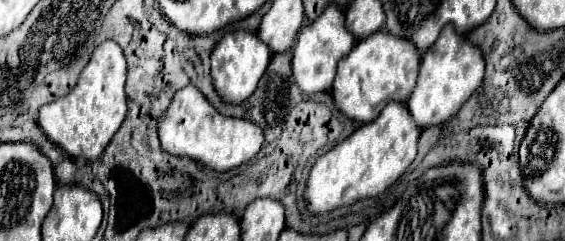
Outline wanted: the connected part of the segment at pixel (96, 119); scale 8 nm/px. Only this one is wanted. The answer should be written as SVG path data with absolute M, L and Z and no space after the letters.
M112 40L98 44L88 64L80 72L74 90L68 96L58 98L56 102L50 102L40 108L38 118L40 128L44 130L50 142L66 150L72 158L82 156L86 160L96 160L110 144L110 140L114 138L116 130L120 128L126 116L124 82L126 82L126 60L122 48Z

